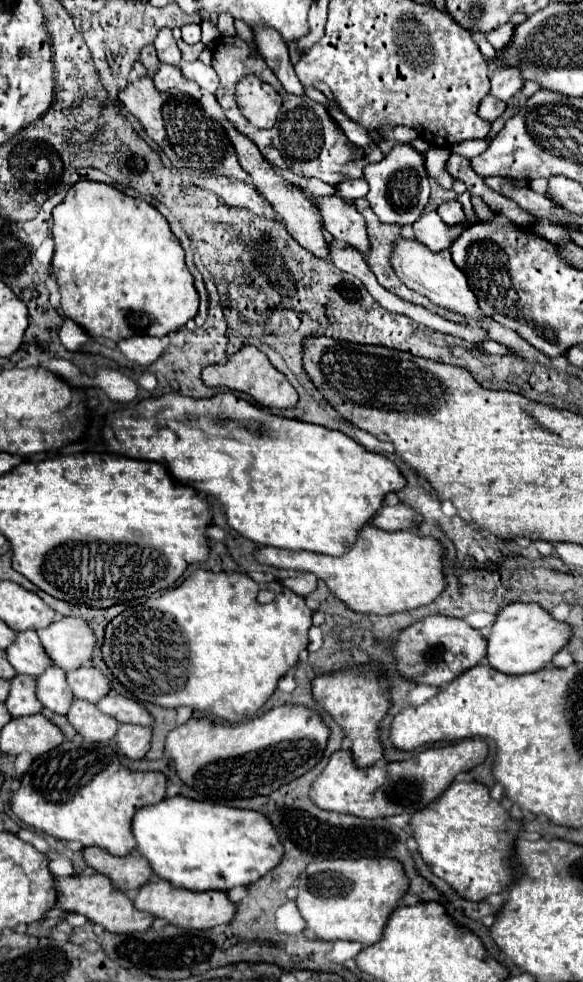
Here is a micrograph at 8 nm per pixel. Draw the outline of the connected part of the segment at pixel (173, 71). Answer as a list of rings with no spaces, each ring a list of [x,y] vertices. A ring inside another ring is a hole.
[[[160,64],[160,70],[154,74],[154,84],[158,90],[180,90],[184,94],[190,94],[192,98],[200,98],[200,86],[196,86],[192,80],[188,80],[182,72],[180,66],[170,66],[170,64]]]

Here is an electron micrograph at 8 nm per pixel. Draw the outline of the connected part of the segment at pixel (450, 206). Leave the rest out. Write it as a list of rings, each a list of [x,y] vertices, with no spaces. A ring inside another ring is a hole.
[[[450,200],[450,202],[442,204],[442,206],[438,208],[438,214],[440,214],[440,218],[444,220],[444,224],[448,224],[448,226],[462,224],[462,222],[464,222],[464,218],[466,218],[458,200]]]

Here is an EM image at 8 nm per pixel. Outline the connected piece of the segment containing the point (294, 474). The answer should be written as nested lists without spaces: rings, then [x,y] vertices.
[[[164,394],[160,398],[150,398],[150,400],[142,400],[140,404],[132,406],[132,408],[122,408],[114,414],[110,414],[104,422],[104,430],[102,430],[102,444],[106,446],[106,450],[110,454],[122,454],[128,458],[136,458],[136,460],[150,460],[150,462],[160,462],[168,468],[168,472],[180,482],[180,484],[188,484],[192,486],[196,492],[216,498],[222,506],[224,512],[228,516],[228,526],[232,530],[236,530],[238,534],[242,534],[248,540],[254,540],[260,546],[274,546],[274,548],[286,548],[286,550],[308,550],[308,552],[318,552],[318,554],[328,554],[328,556],[342,556],[346,554],[352,544],[356,542],[358,532],[370,524],[370,520],[380,512],[380,508],[384,506],[384,498],[390,492],[400,492],[406,486],[406,478],[400,474],[398,466],[388,460],[382,454],[374,454],[364,450],[364,446],[360,446],[358,442],[354,442],[350,436],[324,428],[324,426],[316,426],[316,424],[308,424],[308,422],[300,422],[294,418],[284,418],[284,416],[274,416],[272,412],[252,406],[250,402],[236,398],[234,394],[216,394],[210,398],[188,398],[188,396],[180,396],[180,394]]]

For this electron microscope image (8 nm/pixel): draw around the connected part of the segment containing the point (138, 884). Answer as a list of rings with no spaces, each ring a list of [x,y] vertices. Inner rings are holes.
[[[84,848],[84,858],[88,866],[92,866],[96,872],[110,876],[116,888],[128,892],[142,888],[152,876],[152,868],[148,868],[148,862],[140,858],[138,854],[128,856],[112,856],[110,852],[104,852],[104,848]]]

